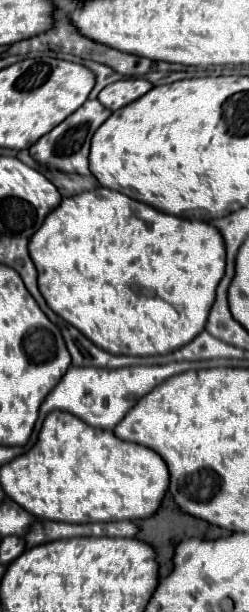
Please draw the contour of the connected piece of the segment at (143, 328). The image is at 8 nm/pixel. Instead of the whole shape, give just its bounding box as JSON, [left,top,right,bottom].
[29,186,225,356]

